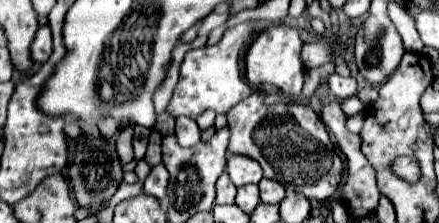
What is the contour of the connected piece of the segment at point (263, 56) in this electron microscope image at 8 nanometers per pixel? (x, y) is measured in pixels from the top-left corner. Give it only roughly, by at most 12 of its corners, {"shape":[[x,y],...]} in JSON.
{"shape":[[264,29],[246,79],[300,95],[306,67],[298,29]]}

